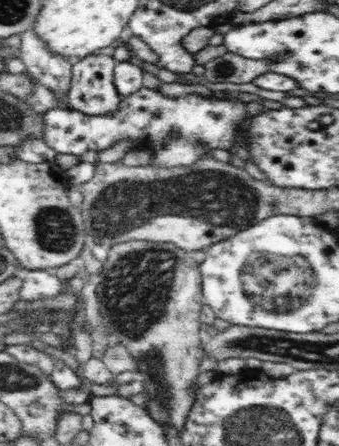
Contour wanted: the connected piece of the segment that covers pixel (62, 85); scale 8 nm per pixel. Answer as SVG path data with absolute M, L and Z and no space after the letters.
M33 27L22 34L22 45L20 59L27 67L28 73L34 81L39 81L51 91L67 92L70 89L70 81L72 78L72 61L50 51L48 46L35 34Z

